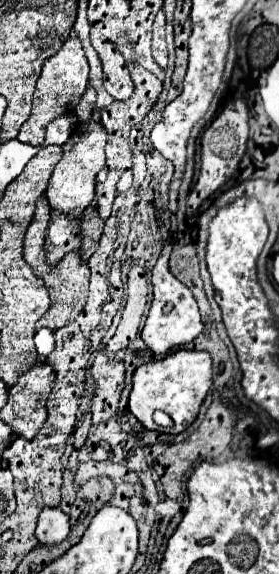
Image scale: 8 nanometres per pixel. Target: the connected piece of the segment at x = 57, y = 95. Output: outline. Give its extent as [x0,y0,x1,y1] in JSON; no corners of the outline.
[19,37,89,145]

